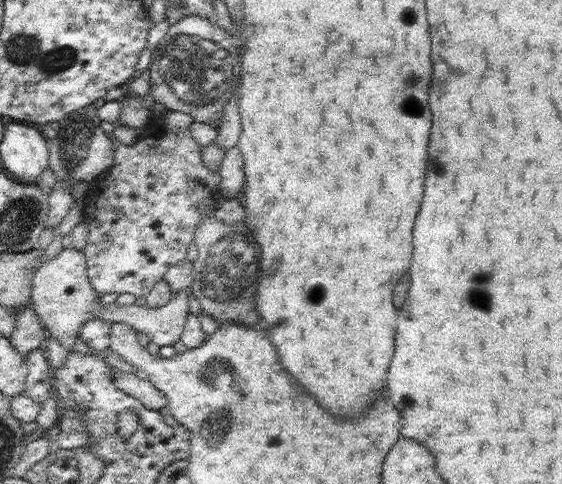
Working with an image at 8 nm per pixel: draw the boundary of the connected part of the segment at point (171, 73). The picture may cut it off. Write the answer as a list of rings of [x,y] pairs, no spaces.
[[[187,16],[171,25],[164,37],[151,53],[149,63],[151,90],[150,94],[155,100],[164,104],[169,111],[181,110],[190,114],[195,121],[208,123],[218,128],[221,124],[223,109],[232,96],[240,96],[239,87],[242,78],[242,61],[237,62],[235,53],[231,48],[234,39],[224,28],[211,23],[208,18],[200,16]]]

